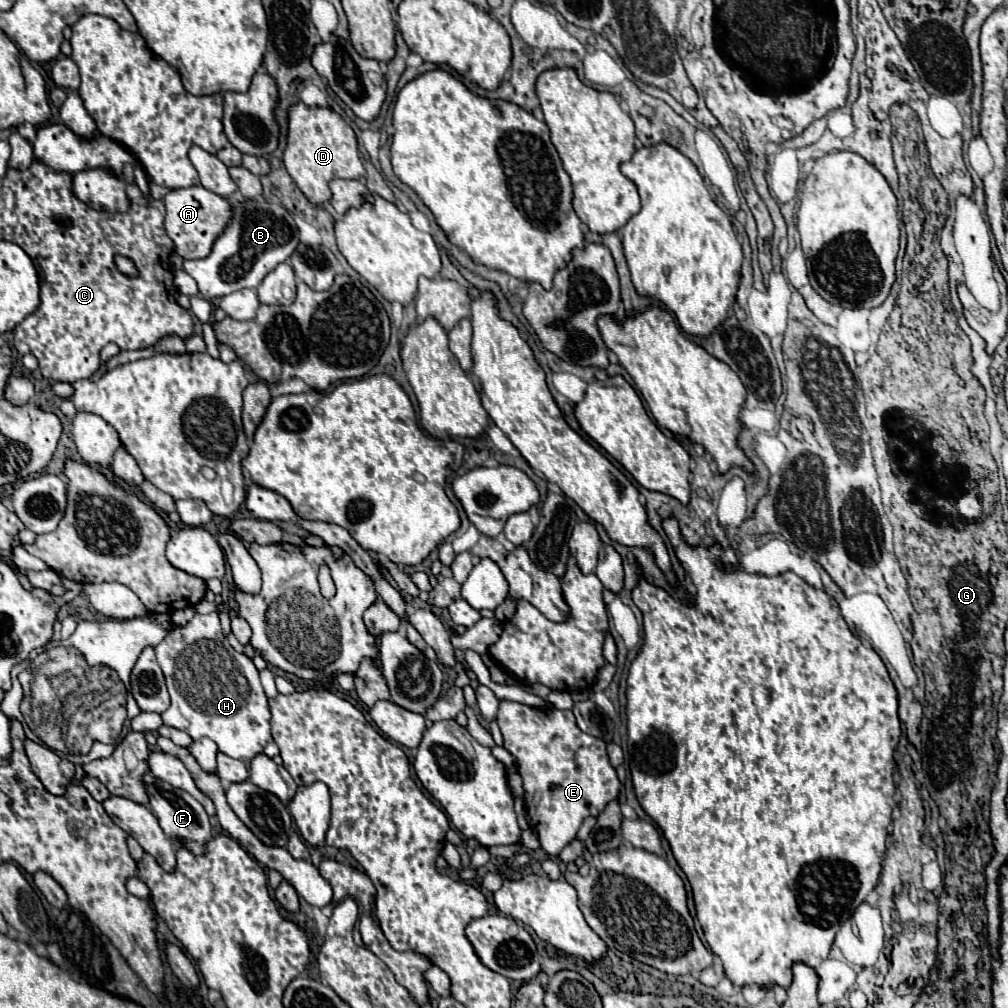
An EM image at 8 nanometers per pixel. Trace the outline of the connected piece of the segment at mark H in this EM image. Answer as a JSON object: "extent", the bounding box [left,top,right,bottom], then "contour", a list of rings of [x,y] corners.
{"extent":[154,614,272,766],"contour":[[[194,614],[194,618],[186,626],[174,626],[168,636],[154,646],[158,664],[166,676],[166,686],[170,694],[170,708],[162,712],[162,722],[166,726],[178,728],[186,734],[190,734],[192,740],[198,740],[202,736],[212,738],[218,744],[218,750],[230,758],[236,758],[244,762],[246,766],[264,752],[264,746],[272,742],[270,734],[270,710],[268,710],[268,698],[264,694],[264,688],[258,678],[258,670],[252,664],[246,654],[236,652],[230,644],[226,634],[220,628],[218,614]]]}

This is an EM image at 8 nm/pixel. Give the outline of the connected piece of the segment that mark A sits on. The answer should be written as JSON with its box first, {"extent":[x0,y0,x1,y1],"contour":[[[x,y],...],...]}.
{"extent":[164,186,232,258],"contour":[[[190,186],[190,188],[170,190],[164,196],[164,204],[166,204],[164,226],[166,226],[168,236],[174,242],[174,252],[180,254],[180,256],[204,258],[206,254],[210,254],[214,240],[230,224],[232,204],[226,198],[206,190],[204,186]]]}

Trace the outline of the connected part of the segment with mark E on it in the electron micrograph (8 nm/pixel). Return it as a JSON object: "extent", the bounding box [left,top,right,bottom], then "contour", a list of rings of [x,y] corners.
{"extent":[498,702,620,856],"contour":[[[502,702],[498,726],[504,736],[504,748],[520,764],[530,826],[536,830],[542,850],[558,856],[574,840],[582,820],[598,816],[620,792],[620,780],[608,762],[606,742],[584,734],[572,710],[556,710],[552,706],[530,708],[516,702]]]}

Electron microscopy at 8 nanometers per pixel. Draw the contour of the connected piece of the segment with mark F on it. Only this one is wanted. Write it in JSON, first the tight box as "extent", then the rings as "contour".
{"extent":[144,774,214,854],"contour":[[[146,774],[144,782],[146,782],[148,796],[150,796],[150,808],[156,812],[160,826],[166,832],[166,836],[176,846],[182,846],[182,848],[190,850],[192,854],[206,854],[206,846],[208,846],[210,838],[214,838],[214,832],[212,832],[210,818],[208,818],[206,810],[202,808],[202,804],[196,802],[190,794],[172,788],[170,784],[154,778],[152,774]]]}

